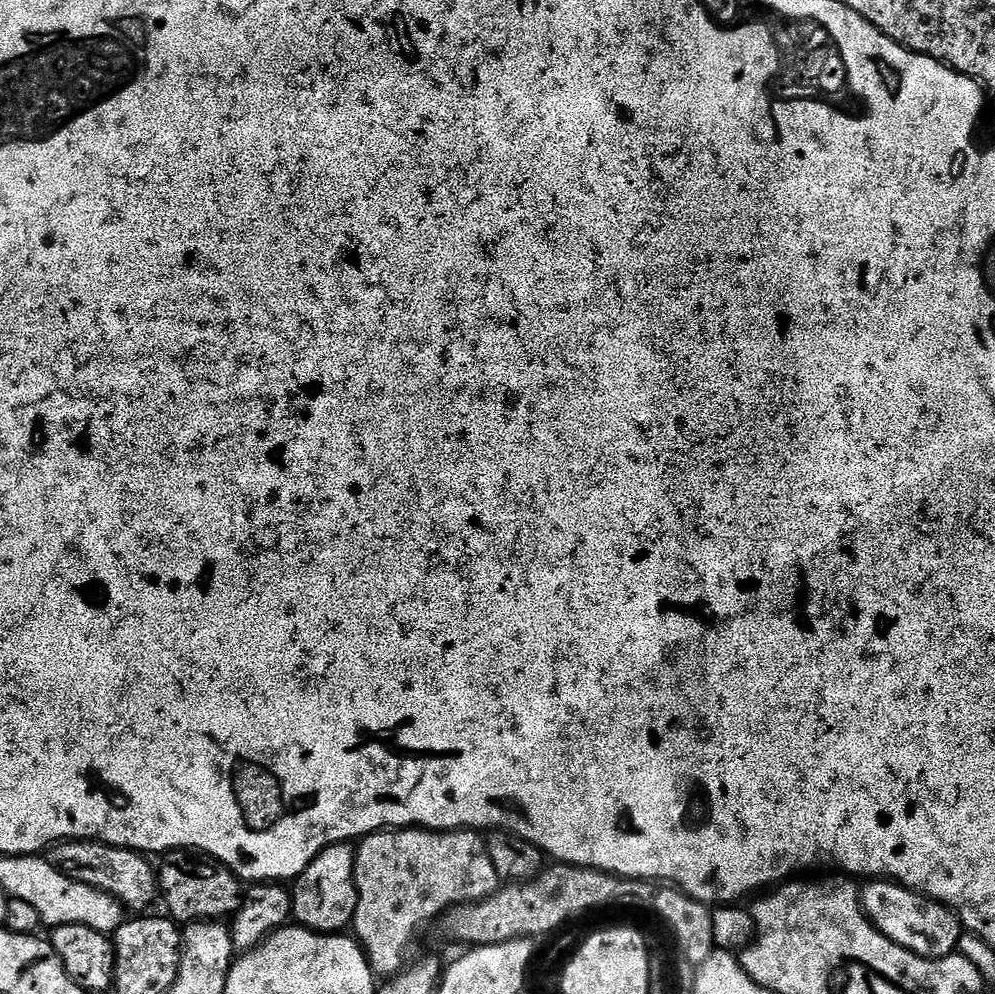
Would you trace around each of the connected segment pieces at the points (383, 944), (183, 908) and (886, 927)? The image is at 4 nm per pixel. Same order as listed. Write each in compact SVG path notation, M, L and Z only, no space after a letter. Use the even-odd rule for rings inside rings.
M402 828L372 832L355 845L355 850L358 906L351 927L356 928L354 936L364 949L368 965L380 978L391 978L404 971L416 935L431 920L439 921L457 904L475 904L478 900L493 896L502 884L498 870L494 870L494 862L490 862L487 839L476 830L431 832L429 828Z
M191 850L169 852L161 860L164 861L158 864L158 892L162 904L164 900L168 907L167 915L177 924L187 926L201 920L220 922L236 915L240 909L242 888L235 874L222 862Z
M872 878L865 884L868 885L860 888L860 905L872 925L886 934L890 942L931 960L951 956L959 949L962 925L955 912L945 904L883 878Z

